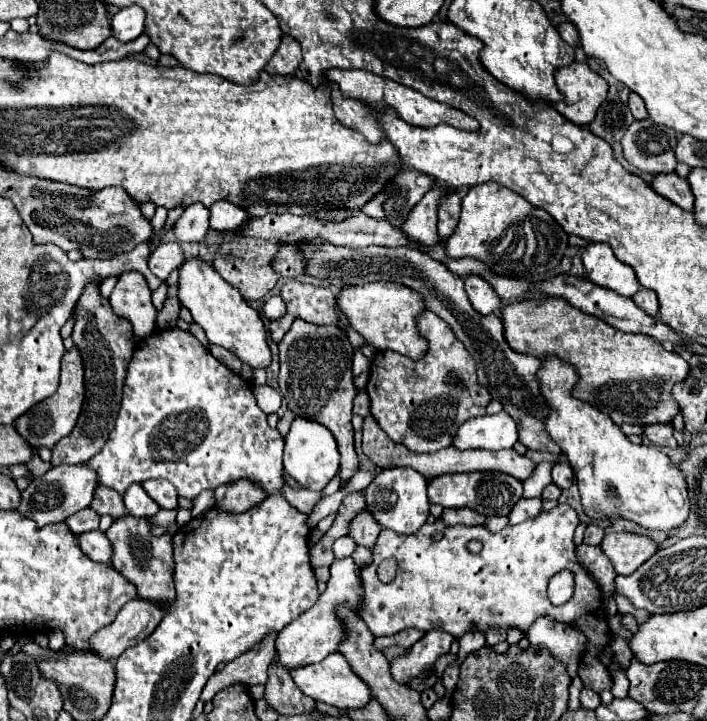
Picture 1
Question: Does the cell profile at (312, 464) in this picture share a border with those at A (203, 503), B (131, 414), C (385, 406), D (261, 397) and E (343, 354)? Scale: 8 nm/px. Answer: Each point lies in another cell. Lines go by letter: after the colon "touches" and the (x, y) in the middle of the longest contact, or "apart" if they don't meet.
A: apart
B: touches (282, 454)
C: apart
D: apart
E: touches (331, 435)

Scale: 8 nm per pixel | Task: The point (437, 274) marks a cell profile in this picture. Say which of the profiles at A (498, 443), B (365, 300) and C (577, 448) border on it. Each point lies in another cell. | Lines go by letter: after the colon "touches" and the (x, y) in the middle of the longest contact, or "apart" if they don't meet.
A: touches (514, 422)
B: touches (392, 282)
C: touches (548, 409)

